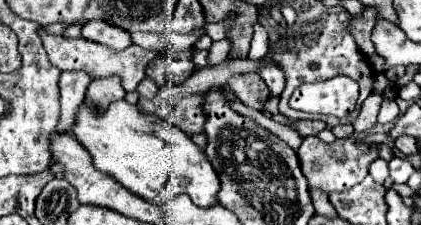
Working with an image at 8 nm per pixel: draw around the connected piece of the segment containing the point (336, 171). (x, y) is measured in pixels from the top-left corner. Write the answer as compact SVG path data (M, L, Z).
M317 136L303 138L303 144L297 150L303 176L309 182L309 188L323 190L327 194L331 192L345 192L359 184L369 174L369 164L379 158L381 144L357 144L357 140L335 140L333 144L321 142Z

